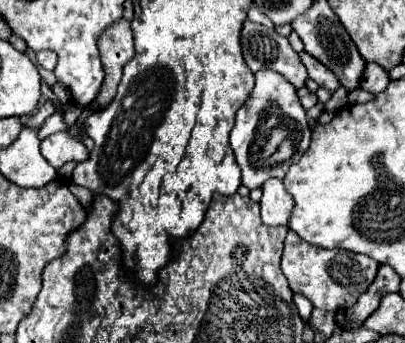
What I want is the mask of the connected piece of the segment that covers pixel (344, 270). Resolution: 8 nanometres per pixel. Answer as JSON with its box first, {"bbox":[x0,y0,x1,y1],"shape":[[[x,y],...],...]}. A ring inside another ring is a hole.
{"bbox":[282,229,378,309],"shape":[[[292,229],[284,241],[282,271],[294,293],[304,295],[318,309],[348,309],[378,275],[378,263],[346,249],[320,249],[300,239]]]}

